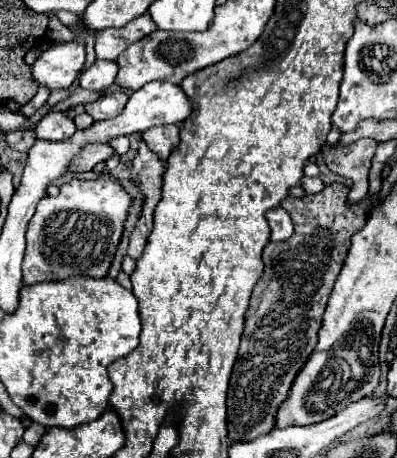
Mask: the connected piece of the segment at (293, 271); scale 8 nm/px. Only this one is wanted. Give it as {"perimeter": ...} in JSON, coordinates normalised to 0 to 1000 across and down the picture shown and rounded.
{"perimeter":[[[831,402],[811,419],[736,432],[720,428],[705,450],[736,472],[741,511],[715,528],[675,528],[660,555],[665,568],[665,598],[650,611],[645,629],[635,633],[630,672],[620,681],[620,712],[610,725],[610,751],[599,764],[599,782],[579,821],[574,847],[574,965],[630,965],[660,948],[675,948],[695,930],[695,900],[705,882],[725,869],[741,825],[751,821],[756,803],[781,782],[796,747],[801,721],[811,712],[811,690],[836,638],[836,624],[861,590],[872,555],[882,546],[882,520],[917,498],[922,467],[937,441],[922,432],[917,441],[882,450],[872,441],[882,410],[866,402]]]}

